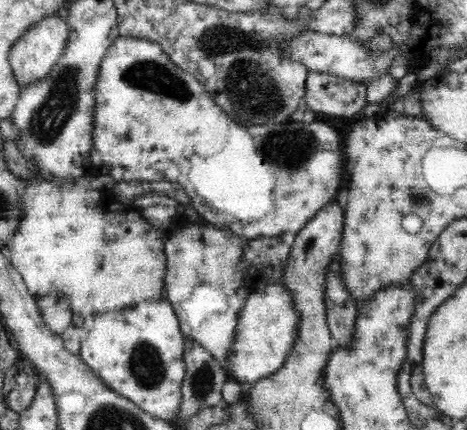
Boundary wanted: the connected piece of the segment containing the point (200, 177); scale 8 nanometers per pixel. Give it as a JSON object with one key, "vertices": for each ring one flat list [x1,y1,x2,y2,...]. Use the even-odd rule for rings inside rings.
{"vertices":[[120,36,108,48,99,69,90,163,100,175,111,175,116,182,138,180,168,184,177,181,189,194,190,204,204,221,230,229,248,242,256,238,281,237,288,231,297,234,322,207,336,199,344,175,344,141,336,129,336,125,332,127,320,121,290,120,282,124,255,125,250,129,242,126,232,121,206,93,201,81,180,69,159,43],[194,155,202,159,208,157,208,163,206,169,194,171,194,177,190,177,192,167,198,167,190,161]]}

